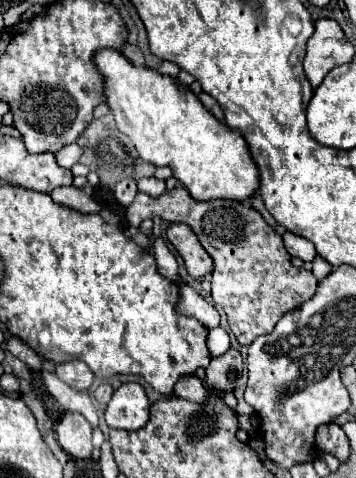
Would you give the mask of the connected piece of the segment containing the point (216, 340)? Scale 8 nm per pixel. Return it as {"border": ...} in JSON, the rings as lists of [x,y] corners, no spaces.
{"border":[[[212,328],[208,334],[208,350],[212,356],[220,356],[230,348],[230,338],[222,328]]]}

